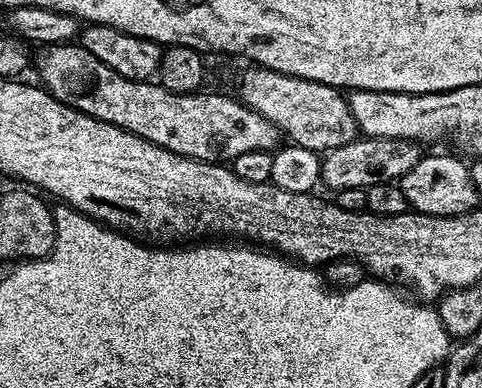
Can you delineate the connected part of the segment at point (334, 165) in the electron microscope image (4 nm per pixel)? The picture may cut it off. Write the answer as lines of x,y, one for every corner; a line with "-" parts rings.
358,136
346,146
324,154
321,163
321,185
324,188
340,191
342,189
370,189
372,185
397,183
423,156
420,144
399,139

